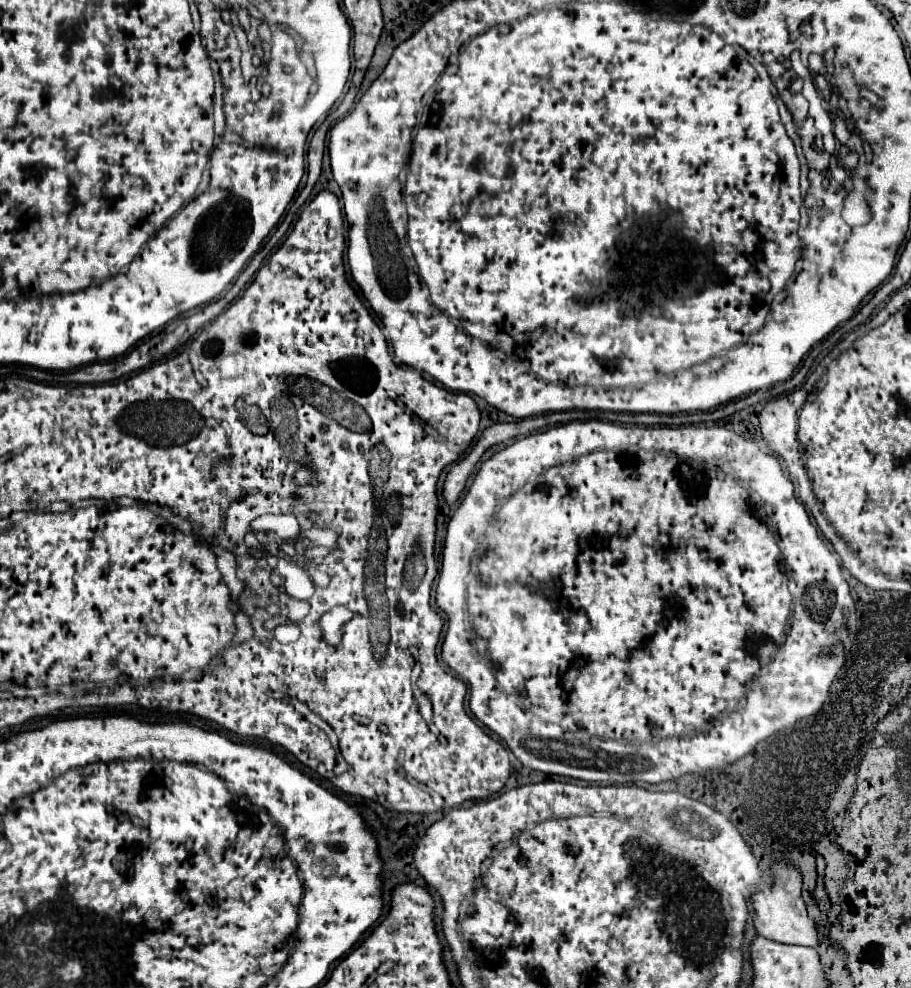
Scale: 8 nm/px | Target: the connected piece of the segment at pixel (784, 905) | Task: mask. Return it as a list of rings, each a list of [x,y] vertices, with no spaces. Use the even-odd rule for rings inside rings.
[[[778,863],[774,865],[774,875],[776,881],[772,887],[762,887],[756,895],[752,895],[752,905],[754,905],[754,927],[758,935],[764,935],[766,939],[772,939],[776,943],[786,943],[786,945],[806,945],[806,947],[816,947],[820,943],[816,921],[808,915],[806,905],[802,901],[800,889],[802,889],[802,877],[798,869]]]

